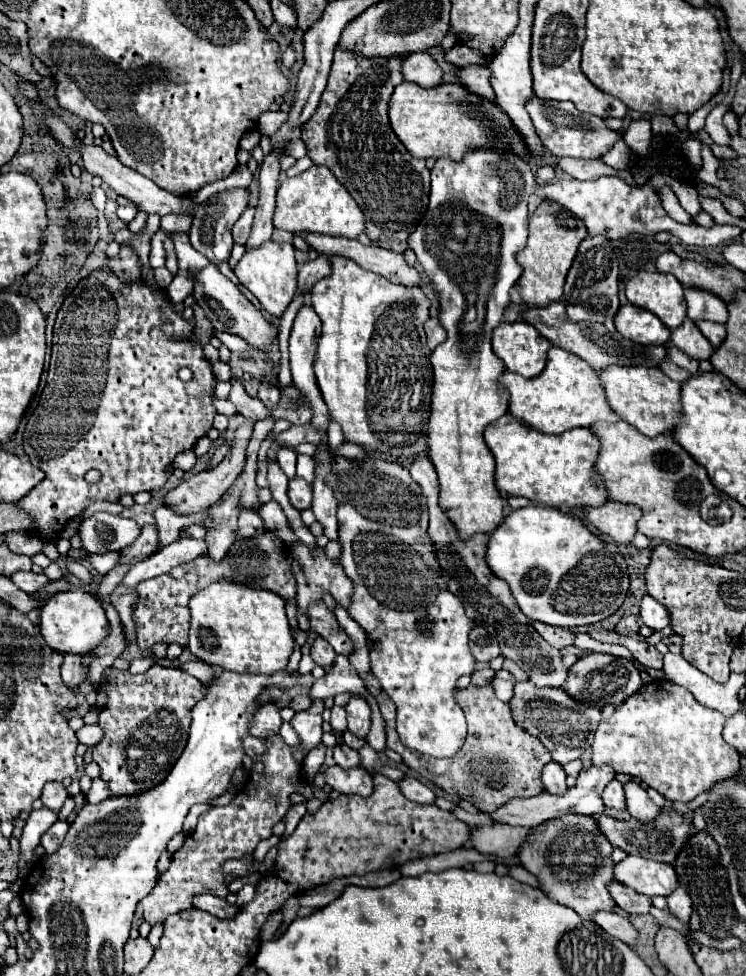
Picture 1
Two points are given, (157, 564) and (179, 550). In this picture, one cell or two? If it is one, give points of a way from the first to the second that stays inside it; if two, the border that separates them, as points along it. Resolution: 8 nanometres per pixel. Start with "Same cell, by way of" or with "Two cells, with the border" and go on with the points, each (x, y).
Same cell, by way of (168, 558)

